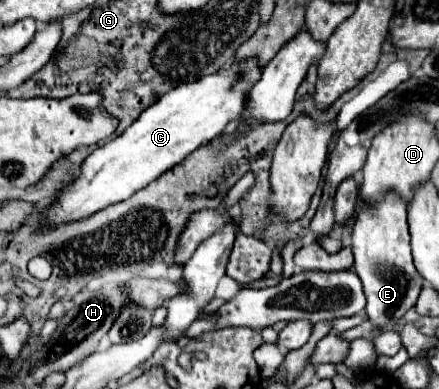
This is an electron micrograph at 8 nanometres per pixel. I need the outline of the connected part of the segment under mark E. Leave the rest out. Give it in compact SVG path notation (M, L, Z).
M383 193L375 201L375 209L359 209L359 221L351 233L353 243L353 271L363 283L367 297L367 317L379 329L391 329L415 305L423 287L423 277L413 265L409 231L407 231L407 203L399 193Z

